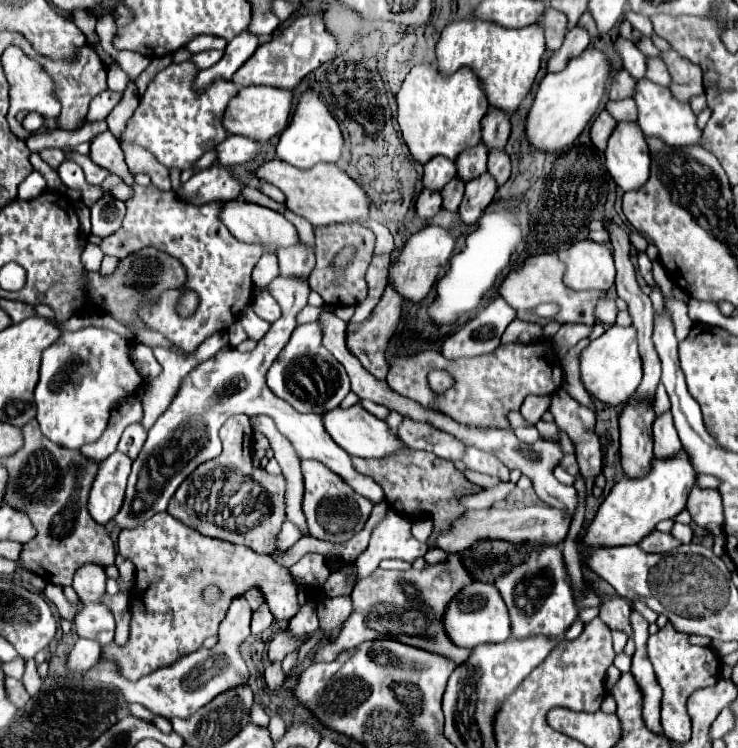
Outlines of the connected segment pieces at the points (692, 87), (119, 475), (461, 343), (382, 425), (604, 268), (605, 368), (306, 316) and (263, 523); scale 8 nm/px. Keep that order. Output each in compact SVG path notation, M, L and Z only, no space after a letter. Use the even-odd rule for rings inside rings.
M672 49L660 53L660 57L666 63L668 73L672 77L672 81L668 85L672 97L676 97L680 103L690 103L690 97L704 93L702 69L698 69L698 65L684 59L682 55L678 55Z
M114 451L100 463L100 471L88 499L88 511L96 523L106 525L108 521L112 521L114 513L120 511L130 467L132 459L120 451Z
M496 297L474 319L444 341L442 355L446 359L460 359L492 353L500 345L500 337L514 317L514 309L510 309L502 297Z
M360 403L348 407L348 409L332 409L330 413L324 413L324 425L326 431L330 433L330 437L350 455L356 457L364 457L364 459L382 459L388 455L394 455L396 451L402 449L402 441L398 439L398 435L394 435L386 421L374 417L372 413L368 413Z
M586 239L574 243L566 251L560 251L558 255L566 263L564 281L570 289L608 291L614 285L614 257L606 245Z
M612 325L602 337L590 341L590 345L580 353L580 381L586 393L604 405L616 407L626 403L642 381L642 359L634 327Z
M306 305L306 307L296 315L296 321L298 321L300 325L302 325L302 323L312 323L312 321L316 321L318 313L320 313L320 309L316 309L316 307L312 307L312 305Z
M246 415L230 417L222 429L222 455L206 461L190 473L176 489L168 503L168 513L178 521L198 529L202 535L224 539L254 549L256 553L272 553L276 533L284 521L284 475L270 475L252 463L253 429Z

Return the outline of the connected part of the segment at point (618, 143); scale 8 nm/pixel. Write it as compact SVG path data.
M618 121L606 145L606 169L624 191L638 189L650 175L650 155L636 121Z

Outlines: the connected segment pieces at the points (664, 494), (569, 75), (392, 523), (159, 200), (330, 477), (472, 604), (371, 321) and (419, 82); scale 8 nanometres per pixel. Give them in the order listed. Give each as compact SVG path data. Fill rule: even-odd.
M680 451L668 461L652 461L652 469L644 479L620 479L608 497L602 501L596 517L588 525L586 535L578 543L582 565L588 567L588 555L592 549L608 549L618 545L638 545L646 535L650 535L662 519L674 519L686 507L686 497L696 483L696 473Z
M586 49L580 57L572 59L560 73L548 73L534 95L526 115L526 141L538 151L556 151L572 145L594 117L600 99L604 97L610 65L602 51Z
M388 513L386 519L374 529L368 549L356 559L358 579L368 577L382 559L404 559L412 563L424 557L428 551L426 543L420 543L410 533L410 521L398 517L398 513Z
M132 185L132 197L126 201L126 215L122 227L116 233L102 239L100 249L104 255L112 255L116 259L124 259L132 253L142 251L144 247L154 247L170 257L178 257L184 265L188 281L186 287L194 289L200 295L198 311L182 319L176 315L176 301L180 291L164 291L154 305L138 305L138 319L162 333L176 349L184 353L194 353L198 345L218 333L228 331L240 317L242 309L252 301L252 279L250 273L258 263L260 255L266 251L264 245L258 243L242 243L238 241L218 219L220 203L206 205L190 205L180 203L174 191L160 191L156 185Z
M302 461L302 475L306 483L302 509L311 536L338 545L338 543L346 543L364 529L364 523L368 521L374 507L370 501L354 493L340 477L336 477L336 473L330 473L330 469L326 469L318 461Z
M468 583L464 585L448 603L446 613L442 615L444 631L450 641L458 647L472 649L480 643L500 643L510 637L510 617L506 605L494 585L488 583Z
M386 287L380 303L374 307L372 315L362 321L362 323L348 323L348 329L346 329L346 345L350 349L350 353L364 365L366 371L370 371L374 377L378 379L386 379L386 373L388 373L388 365L386 365L386 359L384 359L384 353L386 353L386 345L390 341L390 337L394 335L396 327L398 327L398 321L400 321L400 307L402 307L402 297L398 297L398 293L394 293L394 289Z
M432 65L414 67L396 97L398 125L410 155L424 165L442 155L454 161L462 151L480 143L480 121L488 111L488 101L478 85L478 77L462 67L450 77L442 77Z

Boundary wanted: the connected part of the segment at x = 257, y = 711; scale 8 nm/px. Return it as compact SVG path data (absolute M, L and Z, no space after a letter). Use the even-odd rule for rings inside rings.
M254 703L254 707L252 707L252 721L254 721L254 725L260 725L262 729L266 729L270 723L270 717L264 713L264 709L258 703Z

